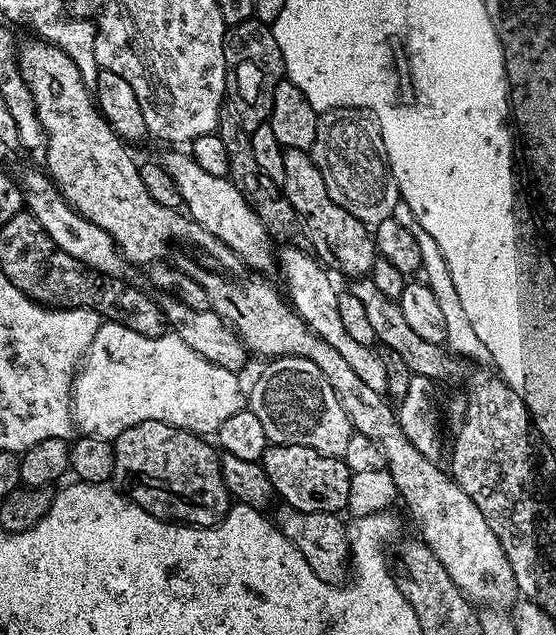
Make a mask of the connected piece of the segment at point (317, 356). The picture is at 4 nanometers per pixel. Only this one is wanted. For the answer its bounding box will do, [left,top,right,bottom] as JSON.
[17,36,519,608]

